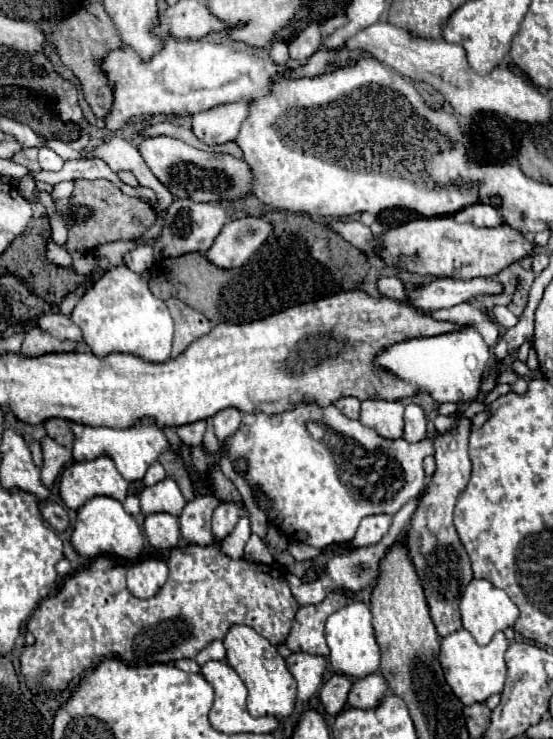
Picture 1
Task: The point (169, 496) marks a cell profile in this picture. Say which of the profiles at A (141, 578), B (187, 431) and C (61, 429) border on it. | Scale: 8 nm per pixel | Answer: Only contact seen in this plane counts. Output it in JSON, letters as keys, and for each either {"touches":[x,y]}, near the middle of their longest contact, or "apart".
{"A":"apart","B":"apart","C":"apart"}

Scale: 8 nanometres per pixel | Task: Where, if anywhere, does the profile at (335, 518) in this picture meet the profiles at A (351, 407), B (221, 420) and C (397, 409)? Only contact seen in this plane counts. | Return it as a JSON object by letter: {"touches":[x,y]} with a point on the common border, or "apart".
{"A":{"touches":[344,414]},"B":{"touches":[235,431]},"C":{"touches":[376,431]}}

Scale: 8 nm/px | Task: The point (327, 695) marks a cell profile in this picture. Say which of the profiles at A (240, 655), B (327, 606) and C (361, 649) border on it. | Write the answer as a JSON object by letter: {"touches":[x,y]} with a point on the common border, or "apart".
{"A":"apart","B":"apart","C":{"touches":[343,673]}}

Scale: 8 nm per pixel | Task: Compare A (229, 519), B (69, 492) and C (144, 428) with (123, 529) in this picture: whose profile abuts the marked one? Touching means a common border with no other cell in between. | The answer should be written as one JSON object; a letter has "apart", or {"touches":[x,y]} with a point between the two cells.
{"A":"apart","B":{"touches":[99,495]},"C":"apart"}

